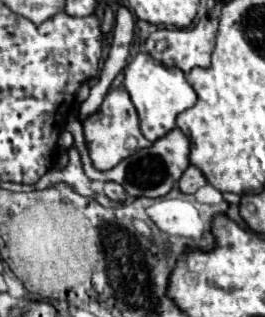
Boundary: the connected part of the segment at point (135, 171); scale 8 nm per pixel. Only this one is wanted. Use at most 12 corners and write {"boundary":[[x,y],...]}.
{"boundary":[[66,118],[91,180],[161,198],[189,166],[189,138],[171,130],[113,170],[93,168],[82,122]]}

